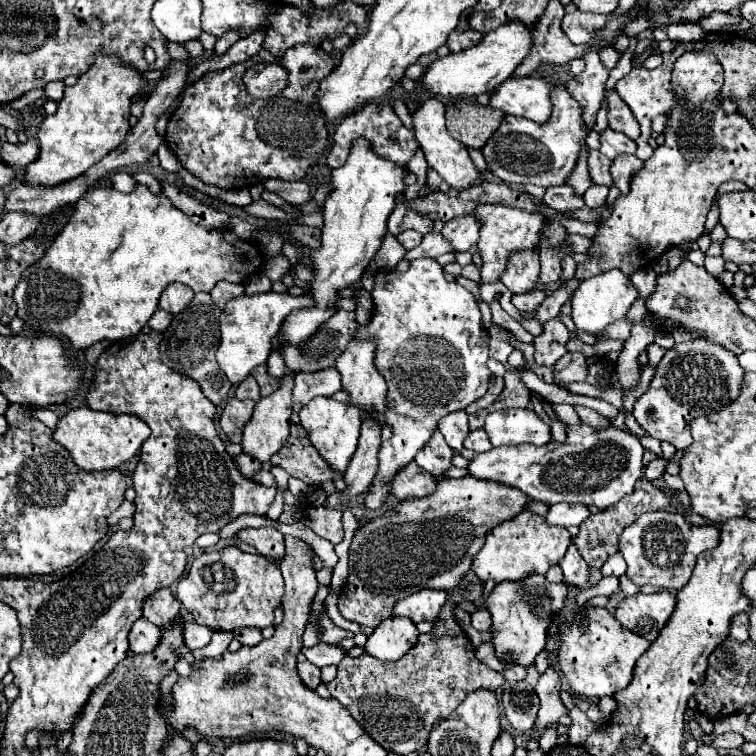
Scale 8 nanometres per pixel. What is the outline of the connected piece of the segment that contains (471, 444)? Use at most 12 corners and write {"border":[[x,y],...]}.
{"border":[[484,428],[470,432],[464,448],[480,452],[492,450]]}

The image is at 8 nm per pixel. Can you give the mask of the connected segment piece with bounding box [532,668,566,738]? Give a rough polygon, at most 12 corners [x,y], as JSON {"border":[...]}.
{"border":[[548,668],[538,684],[540,710],[532,736],[554,726],[566,708],[560,674]]}

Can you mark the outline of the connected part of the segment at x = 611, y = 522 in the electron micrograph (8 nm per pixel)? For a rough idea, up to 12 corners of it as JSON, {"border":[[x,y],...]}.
{"border":[[640,478],[624,500],[592,514],[574,538],[592,568],[618,552],[620,532],[670,496]]}

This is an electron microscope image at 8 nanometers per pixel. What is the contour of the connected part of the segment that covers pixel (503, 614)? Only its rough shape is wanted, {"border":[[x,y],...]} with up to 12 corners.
{"border":[[540,574],[496,584],[496,656],[530,666],[546,644],[564,584]]}

